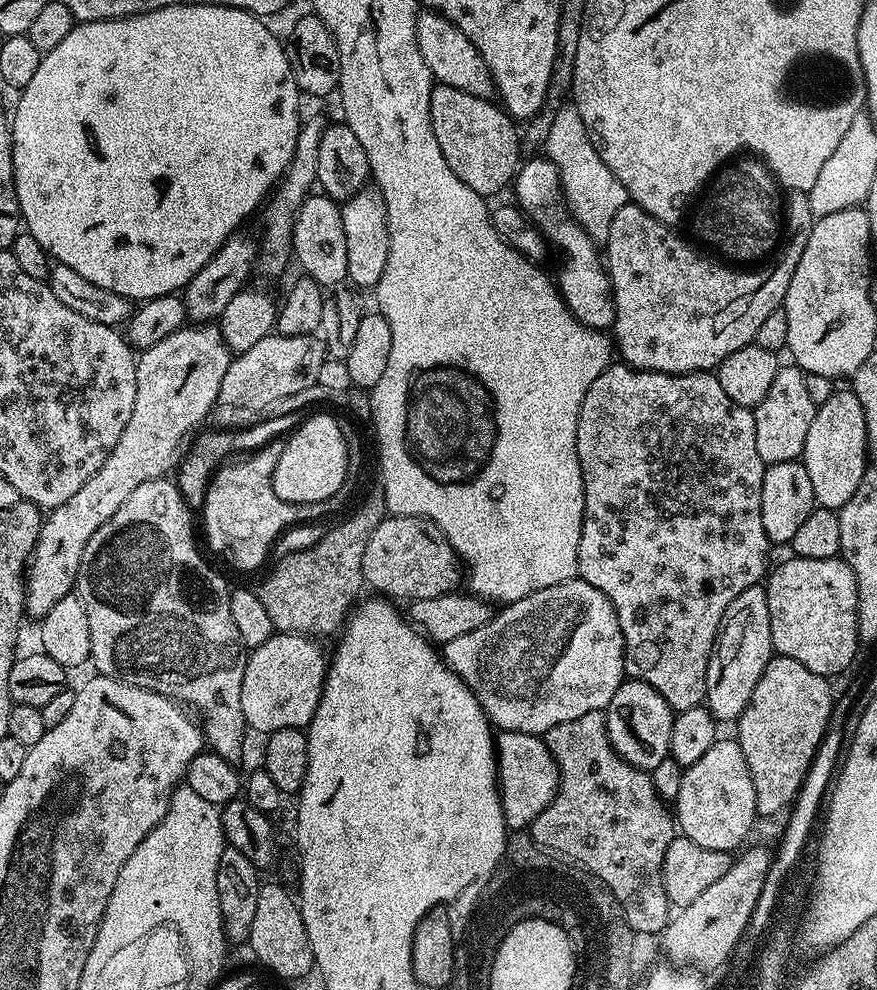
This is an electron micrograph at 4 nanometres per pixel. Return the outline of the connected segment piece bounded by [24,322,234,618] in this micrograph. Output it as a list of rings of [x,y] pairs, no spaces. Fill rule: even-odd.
[[[212,322],[180,328],[139,353],[134,410],[126,430],[122,430],[122,438],[78,494],[43,517],[36,550],[26,572],[24,607],[29,617],[50,614],[50,606],[62,602],[75,589],[86,542],[114,518],[118,506],[142,482],[167,477],[177,467],[186,441],[201,427],[208,411],[217,407],[218,390],[232,359],[233,353],[228,351],[219,327]]]

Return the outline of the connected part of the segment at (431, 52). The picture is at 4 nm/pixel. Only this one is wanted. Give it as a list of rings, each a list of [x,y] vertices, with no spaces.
[[[421,11],[416,18],[416,37],[422,62],[430,66],[430,74],[436,84],[466,90],[466,94],[474,94],[483,100],[493,95],[492,75],[486,62],[482,62],[482,54],[478,54],[474,42],[470,42],[470,38],[466,38],[466,34],[462,34],[462,30],[458,30],[458,26],[454,26],[454,22],[447,20],[441,12]]]

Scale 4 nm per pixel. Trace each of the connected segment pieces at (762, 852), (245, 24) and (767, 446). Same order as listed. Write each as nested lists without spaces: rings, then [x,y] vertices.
[[[747,848],[733,859],[730,870],[726,870],[726,874],[718,878],[718,882],[713,882],[699,898],[690,902],[690,906],[679,909],[669,919],[668,925],[664,927],[662,939],[664,952],[669,956],[665,957],[673,965],[709,970],[708,968],[716,968],[719,964],[724,966],[729,963],[736,943],[747,928],[773,860],[771,851],[767,852],[764,848]]]
[[[178,2],[174,6],[162,6],[162,10],[150,10],[146,14],[128,16],[124,20],[85,20],[77,22],[70,30],[70,34],[66,34],[66,38],[62,38],[62,42],[58,42],[58,46],[54,46],[54,50],[41,55],[38,71],[34,74],[34,78],[30,78],[30,82],[26,82],[24,88],[19,89],[20,101],[16,104],[16,113],[11,113],[10,116],[12,173],[16,183],[16,197],[18,198],[23,227],[30,234],[34,234],[34,238],[38,238],[38,246],[46,249],[49,257],[55,263],[70,266],[70,270],[82,274],[82,278],[86,278],[86,282],[94,282],[94,286],[102,286],[102,290],[114,290],[114,294],[122,294],[122,298],[133,302],[153,300],[159,296],[170,296],[183,290],[192,281],[194,274],[198,274],[198,270],[202,270],[202,266],[206,266],[206,262],[210,262],[210,258],[214,253],[229,240],[233,232],[243,225],[240,223],[260,203],[260,207],[265,203],[270,189],[284,175],[284,171],[286,171],[288,164],[292,160],[294,146],[298,142],[298,134],[302,123],[302,115],[300,116],[302,93],[294,82],[294,74],[290,70],[288,56],[284,53],[284,44],[281,37],[279,40],[264,24],[267,23],[259,16],[252,16],[246,10],[227,8],[219,4],[219,2],[212,2],[212,4],[184,4],[184,2]]]
[[[782,366],[774,374],[774,382],[762,402],[754,409],[754,426],[758,442],[758,458],[764,465],[800,460],[806,446],[806,434],[810,422],[814,422],[817,404],[810,398],[806,387],[806,374],[795,366]]]

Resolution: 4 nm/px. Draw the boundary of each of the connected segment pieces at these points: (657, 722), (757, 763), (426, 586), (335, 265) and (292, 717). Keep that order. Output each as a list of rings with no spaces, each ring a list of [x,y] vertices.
[[[625,678],[614,690],[606,709],[608,737],[617,754],[635,768],[651,770],[658,762],[669,759],[670,730],[672,729],[672,707],[650,686],[641,680]]]
[[[773,655],[772,661],[762,670],[746,710],[735,721],[734,739],[746,754],[750,778],[754,778],[756,811],[761,817],[776,816],[791,809],[807,776],[808,767],[819,749],[827,730],[834,701],[829,677],[806,670],[794,658]]]
[[[388,514],[366,542],[362,574],[365,585],[376,591],[373,593],[396,602],[411,602],[457,591],[462,584],[462,561],[433,520]]]
[[[310,194],[302,202],[292,231],[292,254],[295,263],[300,263],[299,271],[325,289],[335,289],[348,280],[346,234],[342,230],[342,214],[337,201],[323,194]]]
[[[276,632],[247,653],[242,674],[242,714],[245,725],[256,732],[271,734],[287,728],[307,729],[318,710],[329,653],[319,639],[293,632]]]

